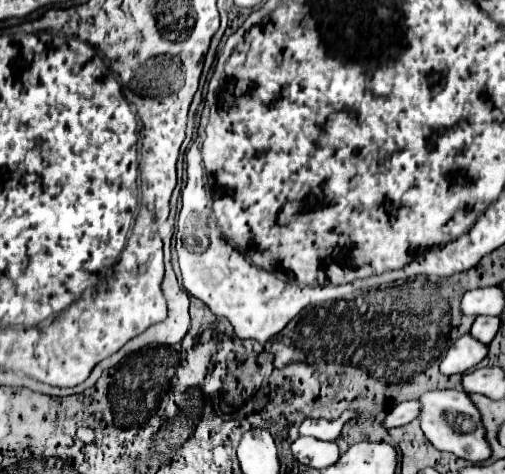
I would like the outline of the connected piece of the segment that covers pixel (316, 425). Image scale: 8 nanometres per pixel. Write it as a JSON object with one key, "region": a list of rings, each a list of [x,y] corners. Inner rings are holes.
{"region":[[[350,411],[350,413],[340,415],[334,421],[328,421],[328,419],[306,419],[300,425],[300,435],[312,435],[312,437],[322,439],[322,441],[334,441],[334,439],[338,439],[342,427],[350,419],[358,419],[358,415],[360,415],[358,411]]]}

